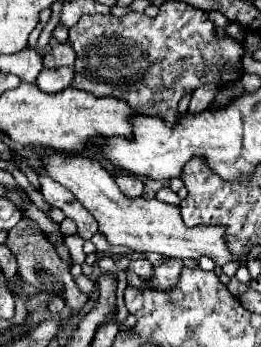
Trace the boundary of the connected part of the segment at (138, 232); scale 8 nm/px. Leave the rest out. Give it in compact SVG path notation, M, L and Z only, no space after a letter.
M49 151L43 155L43 163L47 173L57 183L67 187L83 203L83 207L97 219L99 231L107 237L111 245L121 245L135 253L155 251L177 259L199 261L201 257L211 257L217 267L223 267L229 261L241 265L241 259L229 253L229 245L225 241L225 229L221 229L221 225L187 227L181 219L177 205L169 205L159 199L145 199L145 197L127 199L119 191L115 179L101 167L99 161L83 155L57 155Z

